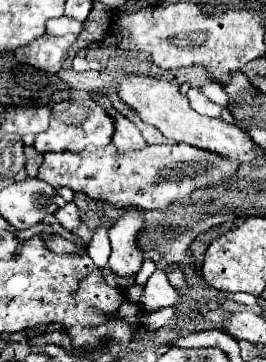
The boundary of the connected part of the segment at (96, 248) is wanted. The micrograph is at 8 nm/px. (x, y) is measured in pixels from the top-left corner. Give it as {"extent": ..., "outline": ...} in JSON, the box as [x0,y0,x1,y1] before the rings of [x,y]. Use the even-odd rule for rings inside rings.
{"extent":[87,226,111,266],"outline":[[[105,226],[97,228],[91,244],[87,246],[87,254],[95,260],[97,266],[105,266],[107,264],[107,258],[111,254],[111,246],[109,246],[109,238],[107,238],[107,228]]]}

